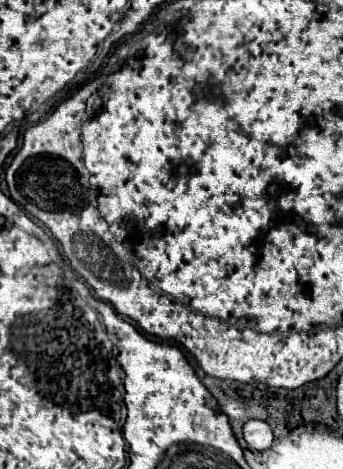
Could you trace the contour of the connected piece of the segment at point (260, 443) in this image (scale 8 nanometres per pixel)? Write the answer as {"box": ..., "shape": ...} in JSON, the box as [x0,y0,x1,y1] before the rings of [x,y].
{"box":[244,419,272,451],"shape":[[[252,419],[244,425],[244,439],[248,443],[250,449],[256,449],[256,451],[266,451],[270,449],[272,445],[272,429],[268,427],[266,421],[258,421],[258,419]]]}

